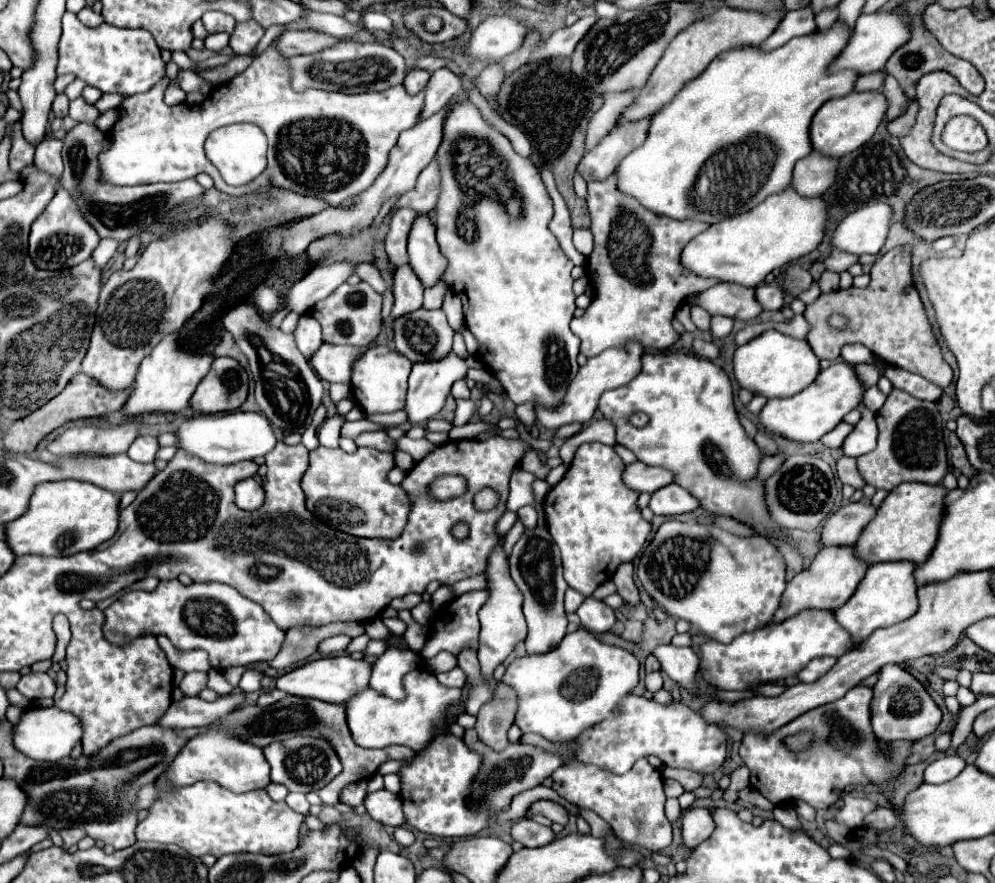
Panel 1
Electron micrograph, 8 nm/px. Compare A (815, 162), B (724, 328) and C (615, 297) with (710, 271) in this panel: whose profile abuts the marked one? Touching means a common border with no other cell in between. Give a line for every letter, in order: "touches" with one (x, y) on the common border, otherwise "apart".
A: touches (803, 195)
B: apart
C: touches (690, 270)

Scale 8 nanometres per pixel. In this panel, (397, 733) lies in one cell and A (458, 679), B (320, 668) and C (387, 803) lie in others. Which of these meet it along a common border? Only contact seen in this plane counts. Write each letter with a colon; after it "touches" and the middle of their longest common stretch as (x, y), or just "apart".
A: touches (443, 684)
B: touches (354, 694)
C: apart

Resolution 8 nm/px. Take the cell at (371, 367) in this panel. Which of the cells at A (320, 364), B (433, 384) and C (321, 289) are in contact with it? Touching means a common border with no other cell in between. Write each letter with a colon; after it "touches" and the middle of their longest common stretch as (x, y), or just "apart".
A: touches (361, 355)
B: touches (408, 385)
C: apart

